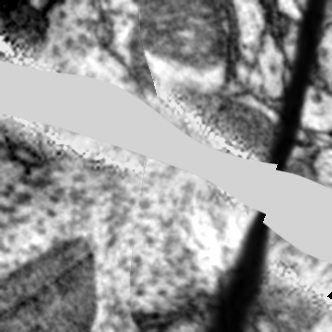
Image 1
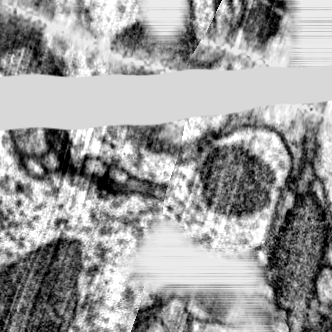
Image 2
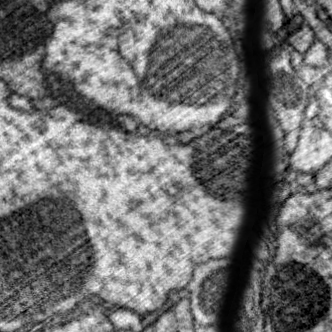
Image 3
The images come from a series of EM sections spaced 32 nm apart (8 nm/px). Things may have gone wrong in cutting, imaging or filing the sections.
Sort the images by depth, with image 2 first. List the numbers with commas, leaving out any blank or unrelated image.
2, 1, 3

